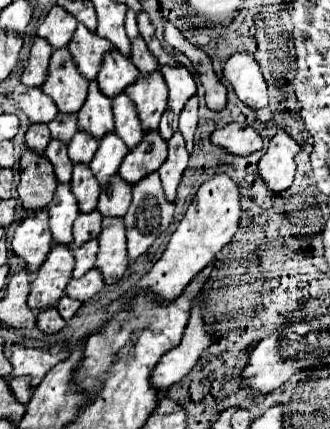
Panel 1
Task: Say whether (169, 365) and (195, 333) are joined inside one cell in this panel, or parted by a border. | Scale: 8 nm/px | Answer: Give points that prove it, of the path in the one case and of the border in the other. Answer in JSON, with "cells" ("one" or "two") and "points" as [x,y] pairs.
{"cells":"one","points":[[185,353]]}

